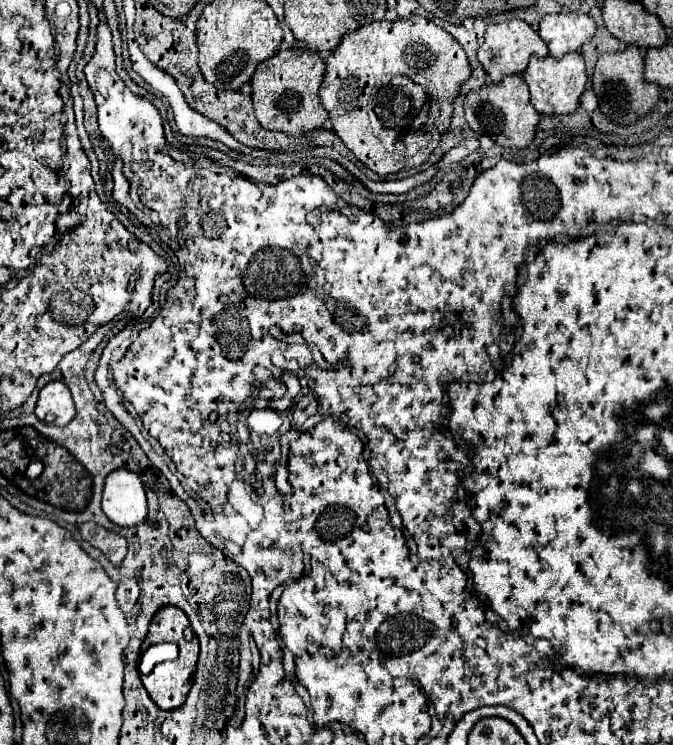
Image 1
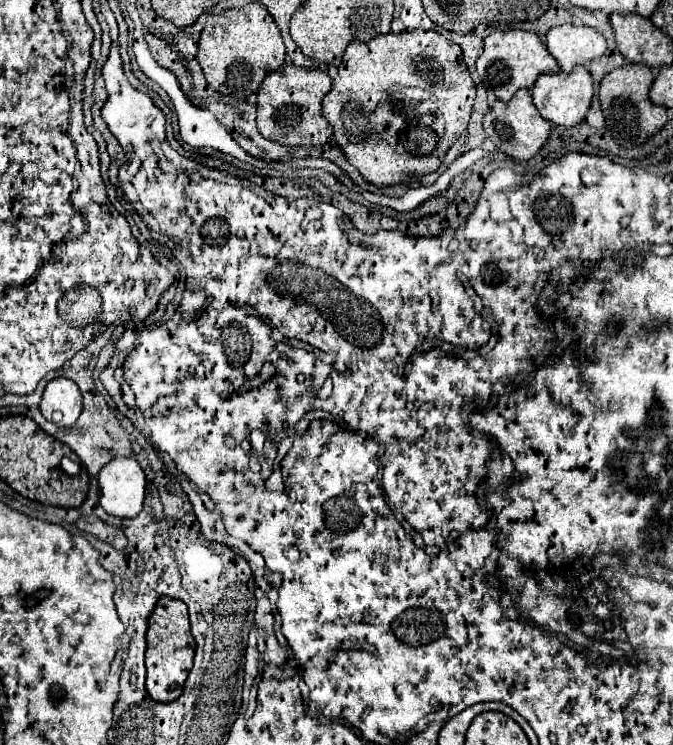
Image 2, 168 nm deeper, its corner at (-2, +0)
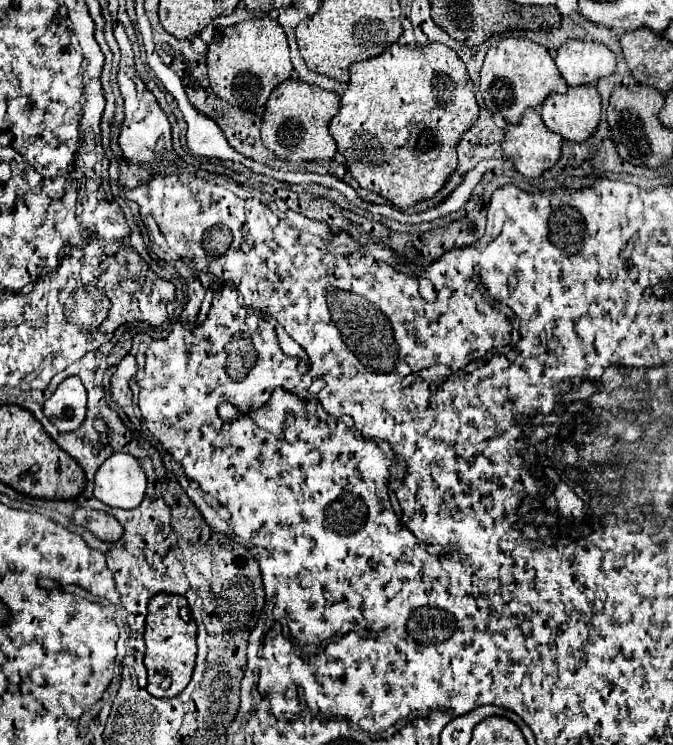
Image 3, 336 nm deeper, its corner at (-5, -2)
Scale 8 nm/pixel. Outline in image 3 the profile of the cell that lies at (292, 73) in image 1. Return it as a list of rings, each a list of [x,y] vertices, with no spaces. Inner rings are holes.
[[[285,80],[271,92],[267,100],[263,126],[261,126],[261,140],[265,148],[275,152],[281,160],[289,160],[289,162],[333,160],[337,146],[327,128],[329,128],[329,120],[337,112],[339,112],[337,94],[301,80]]]

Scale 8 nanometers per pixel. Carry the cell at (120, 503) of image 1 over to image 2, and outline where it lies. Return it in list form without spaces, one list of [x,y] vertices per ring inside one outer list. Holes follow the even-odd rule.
[[[114,458],[100,474],[100,506],[118,518],[136,518],[144,508],[146,478],[134,458]]]

